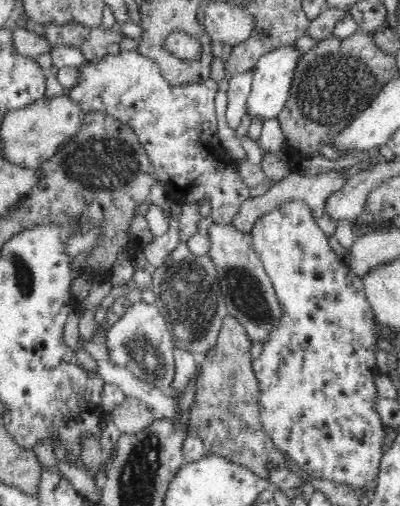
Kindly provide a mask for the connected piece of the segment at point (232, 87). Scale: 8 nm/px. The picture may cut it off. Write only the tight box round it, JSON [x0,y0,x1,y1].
[226,71,253,133]

